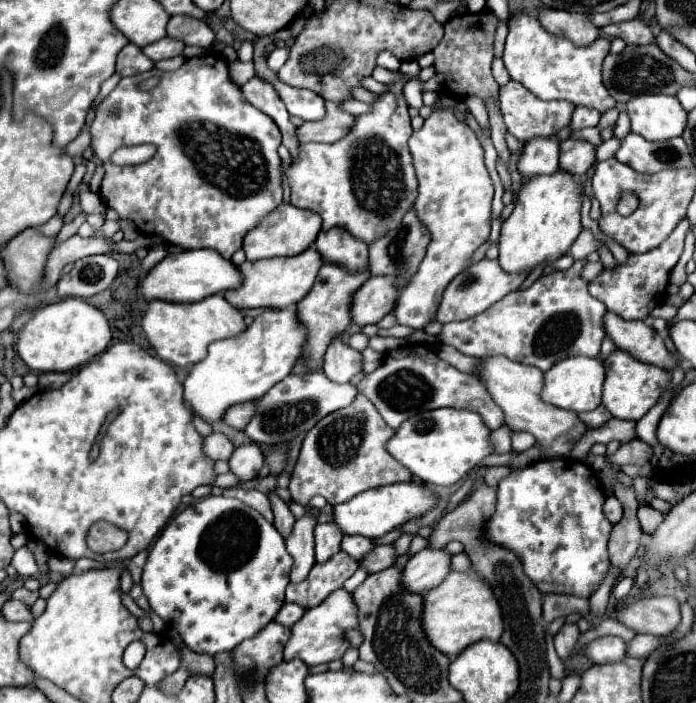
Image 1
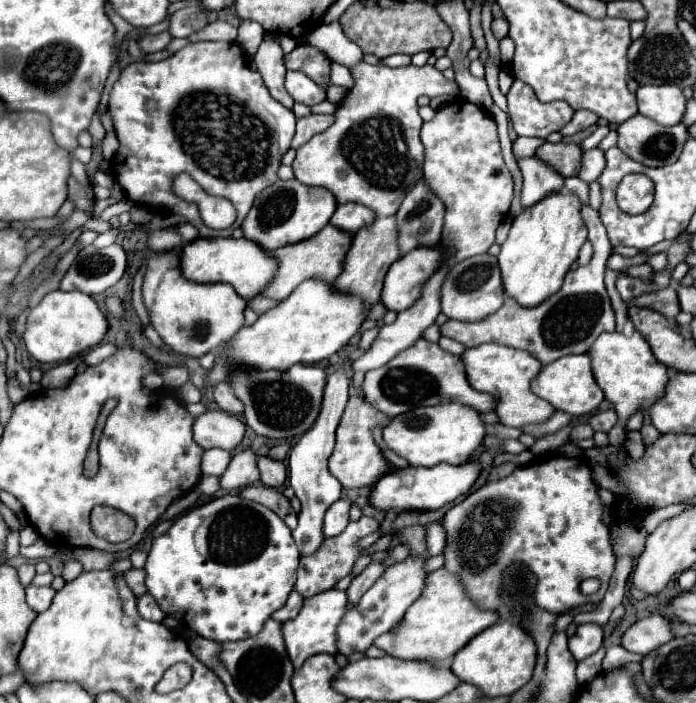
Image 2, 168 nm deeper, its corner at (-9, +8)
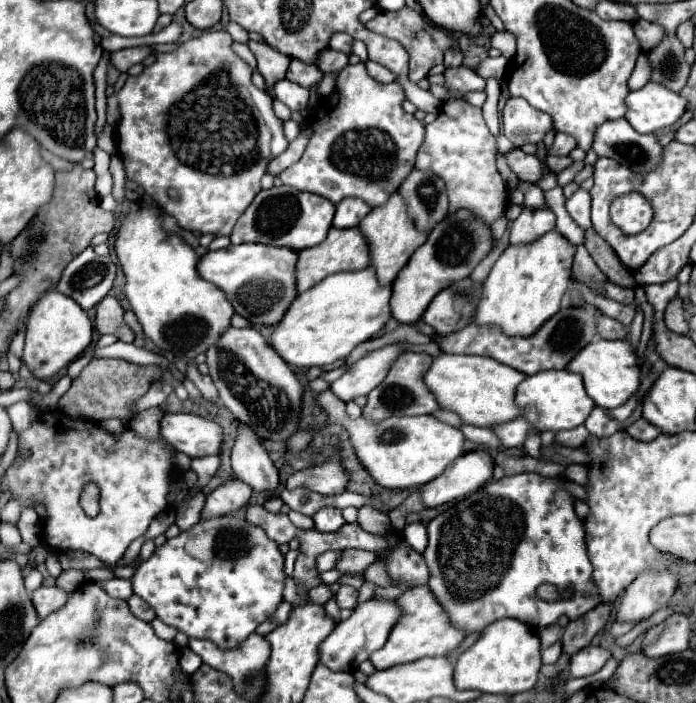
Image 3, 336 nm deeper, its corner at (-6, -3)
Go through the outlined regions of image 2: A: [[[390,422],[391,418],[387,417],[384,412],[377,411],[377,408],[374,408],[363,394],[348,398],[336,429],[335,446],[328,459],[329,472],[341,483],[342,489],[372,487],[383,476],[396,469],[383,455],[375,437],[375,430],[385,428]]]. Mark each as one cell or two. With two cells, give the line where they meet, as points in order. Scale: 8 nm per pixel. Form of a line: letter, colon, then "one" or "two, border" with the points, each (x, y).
A: one

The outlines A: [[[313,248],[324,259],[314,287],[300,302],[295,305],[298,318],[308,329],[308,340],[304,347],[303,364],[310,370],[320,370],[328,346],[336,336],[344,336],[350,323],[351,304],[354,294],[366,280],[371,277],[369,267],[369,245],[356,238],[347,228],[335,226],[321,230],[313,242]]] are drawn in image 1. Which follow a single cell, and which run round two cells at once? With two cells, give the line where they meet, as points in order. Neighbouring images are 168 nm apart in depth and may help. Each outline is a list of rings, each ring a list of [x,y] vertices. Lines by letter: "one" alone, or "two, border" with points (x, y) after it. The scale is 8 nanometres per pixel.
A: two, border (325, 263), (339, 263), (350, 272), (367, 269)

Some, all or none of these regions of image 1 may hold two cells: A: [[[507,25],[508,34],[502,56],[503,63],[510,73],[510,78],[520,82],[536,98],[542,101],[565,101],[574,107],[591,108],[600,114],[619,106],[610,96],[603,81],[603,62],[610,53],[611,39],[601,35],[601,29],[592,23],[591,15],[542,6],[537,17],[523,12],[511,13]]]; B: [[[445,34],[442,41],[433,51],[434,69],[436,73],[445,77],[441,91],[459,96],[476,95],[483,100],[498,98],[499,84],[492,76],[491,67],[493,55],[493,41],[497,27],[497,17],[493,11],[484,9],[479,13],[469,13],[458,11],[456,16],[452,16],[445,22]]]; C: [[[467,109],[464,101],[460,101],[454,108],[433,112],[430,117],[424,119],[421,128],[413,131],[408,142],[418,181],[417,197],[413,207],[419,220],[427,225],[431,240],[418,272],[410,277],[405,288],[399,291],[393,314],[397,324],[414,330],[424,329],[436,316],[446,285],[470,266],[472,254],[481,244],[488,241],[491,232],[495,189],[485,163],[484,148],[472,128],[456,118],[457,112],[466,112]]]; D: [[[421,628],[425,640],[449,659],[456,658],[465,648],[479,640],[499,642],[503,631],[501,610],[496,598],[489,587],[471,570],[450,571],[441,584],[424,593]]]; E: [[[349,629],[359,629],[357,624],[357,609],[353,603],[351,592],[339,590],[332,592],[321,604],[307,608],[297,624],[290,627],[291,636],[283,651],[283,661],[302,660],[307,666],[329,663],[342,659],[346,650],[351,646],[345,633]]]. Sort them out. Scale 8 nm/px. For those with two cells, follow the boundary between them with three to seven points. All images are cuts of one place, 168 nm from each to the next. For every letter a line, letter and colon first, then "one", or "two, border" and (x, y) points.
A: two, border (537, 17), (539, 22), (549, 31), (565, 35), (576, 44), (589, 43), (601, 35)
B: one
C: one
D: one
E: one

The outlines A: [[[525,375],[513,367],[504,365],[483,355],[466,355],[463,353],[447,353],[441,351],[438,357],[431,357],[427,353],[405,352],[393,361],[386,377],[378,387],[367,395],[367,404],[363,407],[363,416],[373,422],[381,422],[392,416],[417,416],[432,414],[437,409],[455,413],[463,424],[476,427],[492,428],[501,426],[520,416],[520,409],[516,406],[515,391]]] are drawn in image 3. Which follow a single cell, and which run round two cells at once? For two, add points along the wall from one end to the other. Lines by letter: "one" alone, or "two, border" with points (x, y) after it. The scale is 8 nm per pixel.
A: two, border (433, 358), (425, 370), (423, 382), (440, 408)

